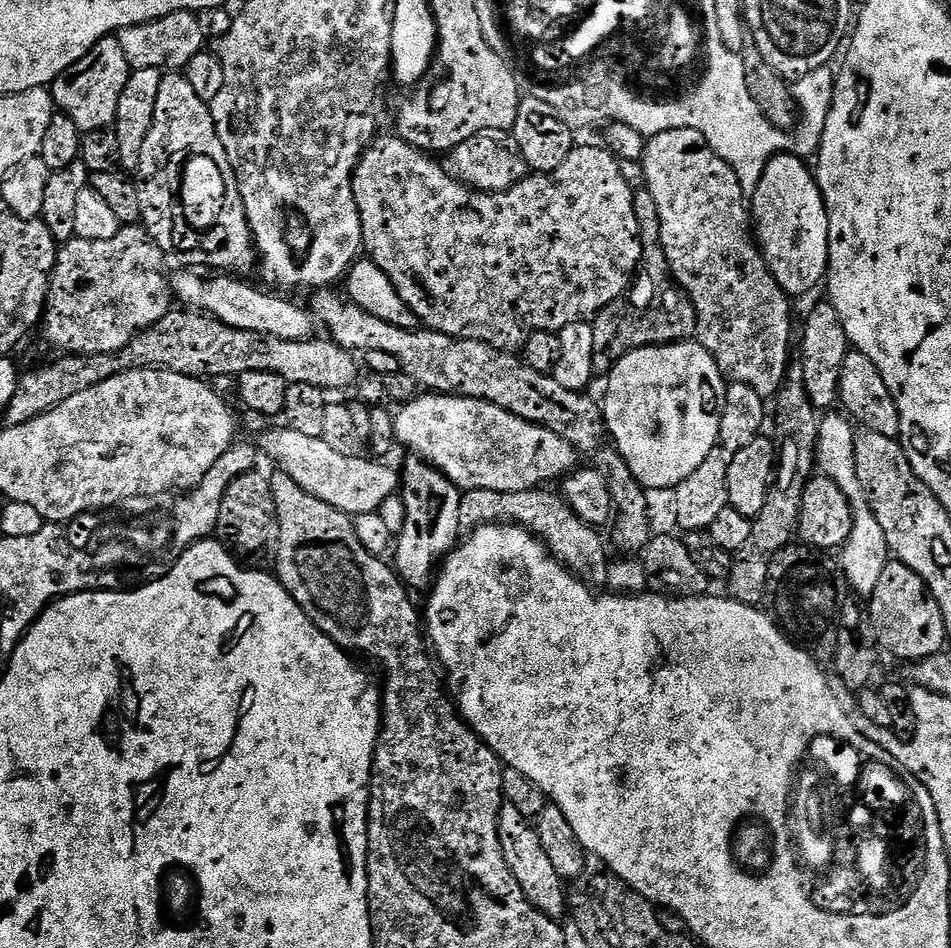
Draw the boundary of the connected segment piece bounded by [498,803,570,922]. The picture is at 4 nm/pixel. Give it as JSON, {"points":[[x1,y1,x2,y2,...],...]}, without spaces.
{"points":[[505,803,500,809,498,838,502,842,502,854,506,858,506,866,510,866,514,878,518,878,518,886,522,886,522,894,526,894,530,906,534,906,551,920,563,921,570,912,569,889,566,887,566,880,559,876,557,870,554,870,553,863,550,862,549,855,542,846,537,825,527,820,515,806]]}

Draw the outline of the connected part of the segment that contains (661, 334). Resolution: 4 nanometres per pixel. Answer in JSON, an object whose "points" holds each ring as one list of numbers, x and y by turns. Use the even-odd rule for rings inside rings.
{"points":[[659,286,652,288,644,288,641,292,635,290,629,291,626,296,632,305,625,312,620,312,621,305,619,303,611,304,602,309,599,314,594,317,594,325,596,329,596,347,608,359,608,362,615,362,622,359,626,354,630,354,639,348,650,348,653,344,666,344,669,341,684,342,689,339,688,336,697,331,696,327,696,309,692,304,684,304,680,300,680,296,676,296,676,286,665,294],[665,299,668,303,668,316,672,320,676,320,676,324,672,324,667,328,664,324,659,324,656,320,651,320,640,307,648,304,651,300]]}

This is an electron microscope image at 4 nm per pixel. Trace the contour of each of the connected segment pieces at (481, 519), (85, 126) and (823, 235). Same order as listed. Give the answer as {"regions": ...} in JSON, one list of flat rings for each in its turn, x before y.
{"regions":[[[531,488,530,490,518,490,517,492,503,492,502,490,467,490,461,495,460,498,460,522,465,529,475,530,483,527,484,524,514,524,521,528,528,529,529,532,533,532,535,536,539,536,545,544,548,545,548,551,551,555,555,556,558,560,562,561,564,567,568,568,573,576,579,576,585,584,589,586,597,586,596,584,601,584,601,586,607,585,608,583,608,568,610,565,610,555,608,556,608,550,610,551,609,545,606,543,604,545,604,540,599,536,597,529,591,524,587,524,579,517,578,513,573,510,571,505,564,500,563,495,557,494,556,496,552,492,544,492,548,490,541,490,540,488]],[[115,35,106,36,99,40,97,44,84,55,70,70,58,77,50,86,53,100,59,111,66,113,70,118,74,118,74,126,80,128,81,133,98,131,103,128,112,128,116,123,118,114,118,101,122,99,122,90,126,90,126,82,130,75,130,69,126,62,126,54,122,54,122,46]],[[777,154,768,163,764,177,750,196,750,211,754,221,754,235,758,247,764,253,768,269,774,274,778,286,789,298,808,296,816,287,825,283,830,254,830,222,824,205,824,193,820,190,811,167,795,154]]]}

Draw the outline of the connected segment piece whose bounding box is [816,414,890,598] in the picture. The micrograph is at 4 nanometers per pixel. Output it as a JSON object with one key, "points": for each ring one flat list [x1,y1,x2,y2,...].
{"points":[[828,414,823,417,820,421,820,437,818,438,818,442,816,443,816,459,818,461,818,468,823,475,828,476,833,480,834,482,838,482,838,486,842,490,844,494,846,494,848,501,850,502,852,506,852,513,854,514,854,526,852,528,852,534,847,542,845,542,844,547,842,549,842,555,844,555,844,560,842,559,842,567,844,570,844,577,848,580,848,587,851,589,853,593,856,592,858,595,863,596,863,598,869,598,874,594,875,587,878,584,878,578,882,575,882,570,884,570,890,561,890,553,888,551,888,543,886,542,886,534,882,530,882,526,878,526,878,518,875,516,874,513,872,513,872,506,868,503,868,495,864,493,864,487,862,486,862,482,860,481,860,478,858,474,856,473,856,437,857,433,855,431,852,432,852,428,854,429,854,424,851,419,847,415,839,414,840,416,830,416,834,414]]}

